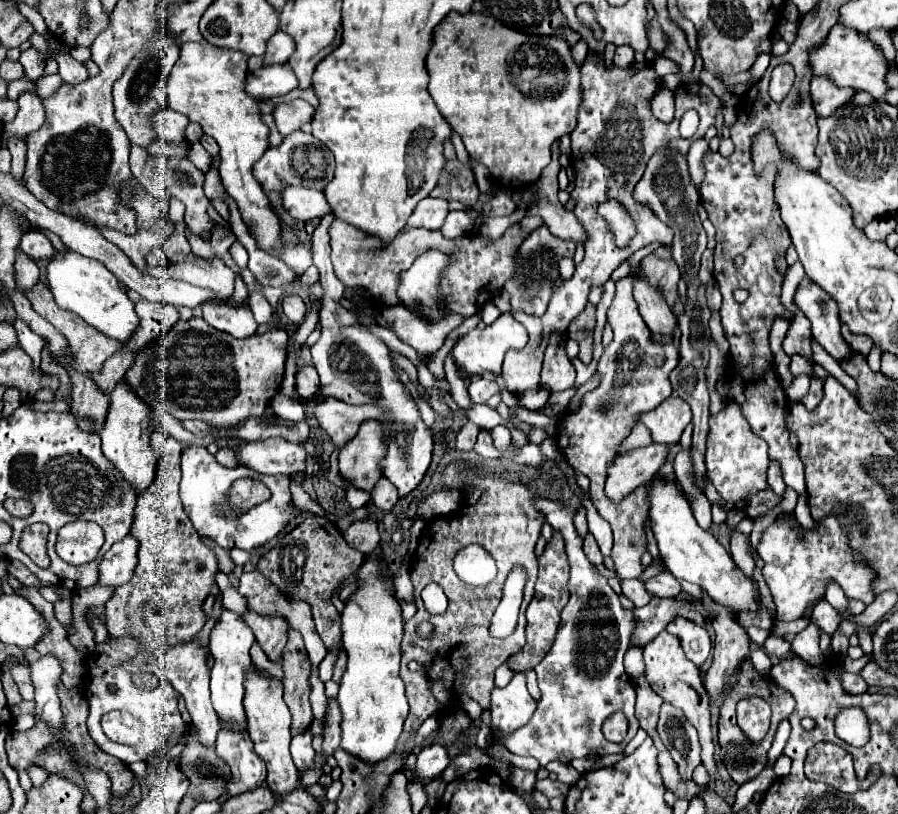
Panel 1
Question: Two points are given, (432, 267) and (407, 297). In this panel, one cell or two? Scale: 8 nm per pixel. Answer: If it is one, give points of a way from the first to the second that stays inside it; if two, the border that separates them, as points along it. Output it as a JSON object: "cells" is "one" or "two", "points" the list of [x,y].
{"cells":"one","points":[[420,281]]}

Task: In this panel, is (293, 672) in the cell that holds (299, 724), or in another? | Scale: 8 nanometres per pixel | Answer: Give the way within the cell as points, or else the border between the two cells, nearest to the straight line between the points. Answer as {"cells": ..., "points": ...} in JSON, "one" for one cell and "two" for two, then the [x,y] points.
{"cells":"one","points":[[295,705],[300,689]]}

